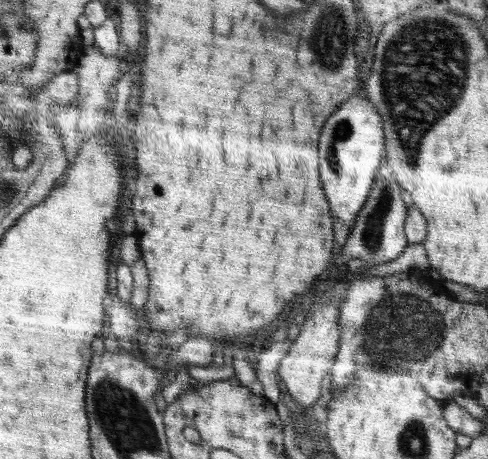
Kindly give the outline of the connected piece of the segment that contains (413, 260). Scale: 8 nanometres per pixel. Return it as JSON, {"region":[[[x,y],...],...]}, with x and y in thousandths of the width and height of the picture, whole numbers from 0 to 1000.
{"region":[[[842,532],[828,540],[828,549],[787,575],[777,575],[770,582],[744,584],[744,599],[758,601],[799,601],[811,593],[840,590],[840,588],[871,588],[879,586],[881,573],[877,571],[877,558],[869,532]]]}

